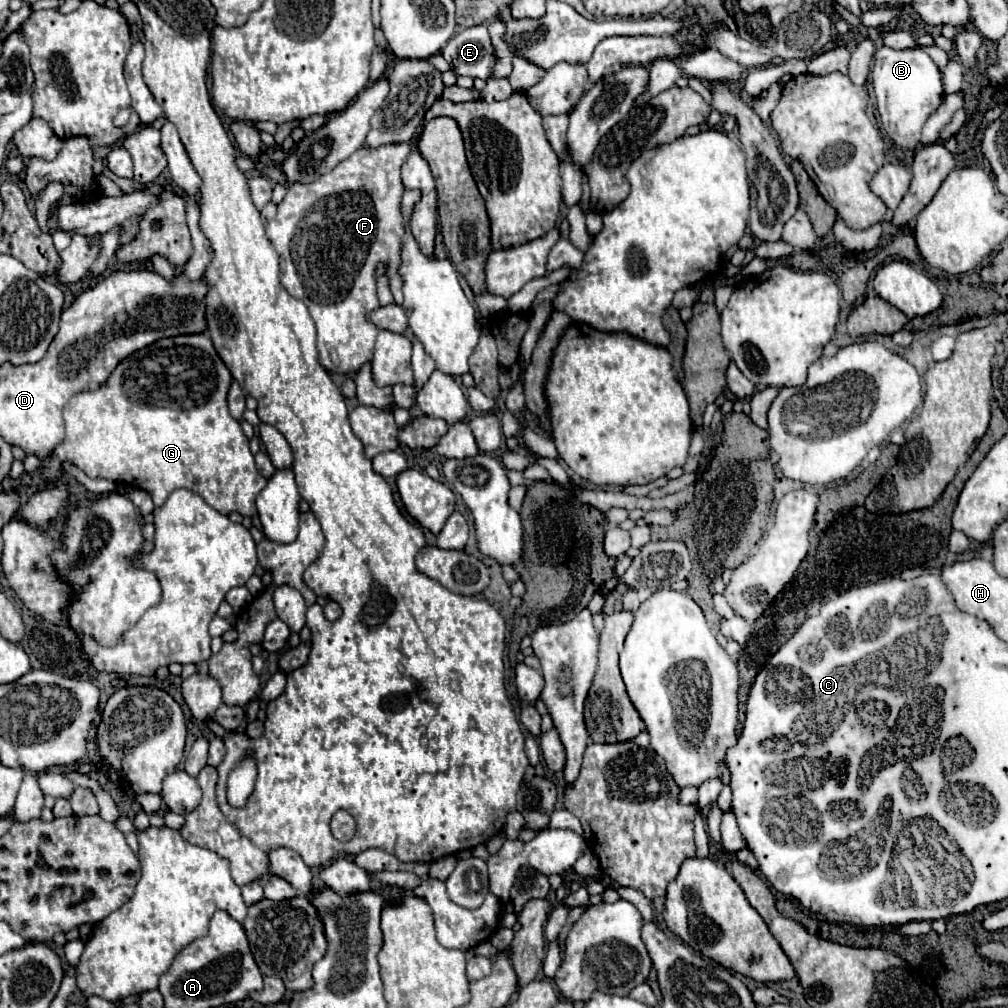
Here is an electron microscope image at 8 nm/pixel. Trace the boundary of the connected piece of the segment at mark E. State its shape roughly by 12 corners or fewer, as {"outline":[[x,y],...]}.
{"outline":[[461,28],[441,50],[455,76],[487,80],[487,28]]}

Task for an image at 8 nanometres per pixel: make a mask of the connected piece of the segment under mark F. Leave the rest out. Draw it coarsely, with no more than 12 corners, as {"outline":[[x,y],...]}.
{"outline":[[409,144],[291,184],[267,222],[319,362],[373,358]]}

